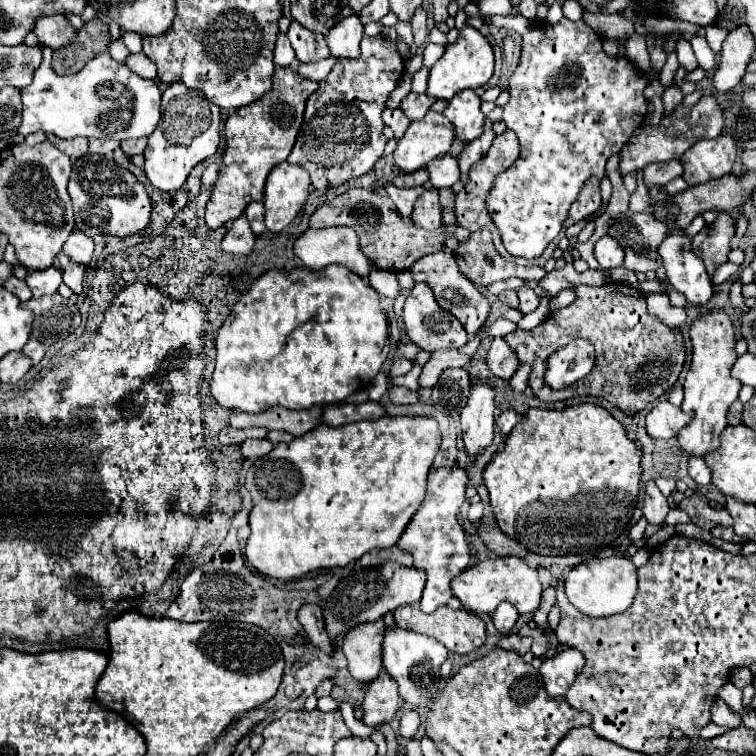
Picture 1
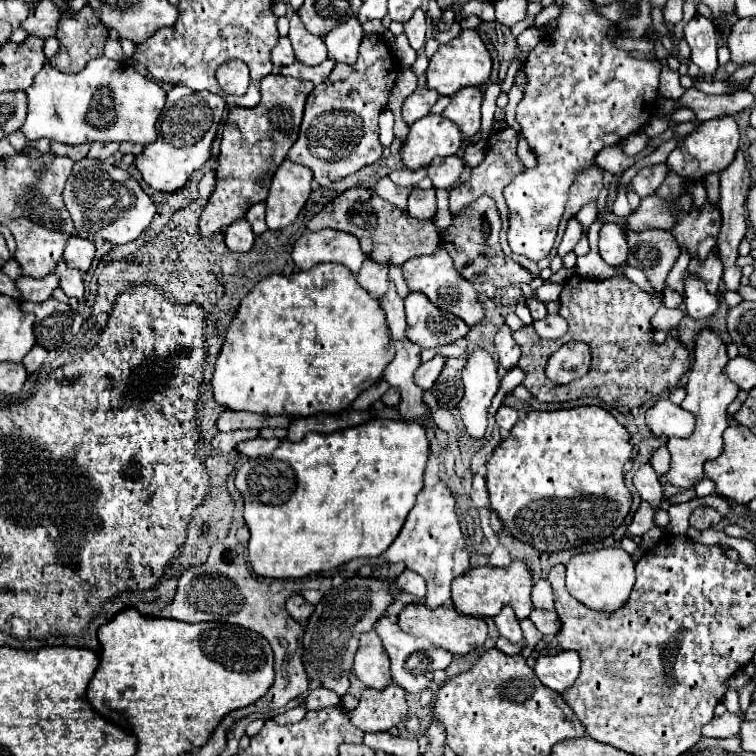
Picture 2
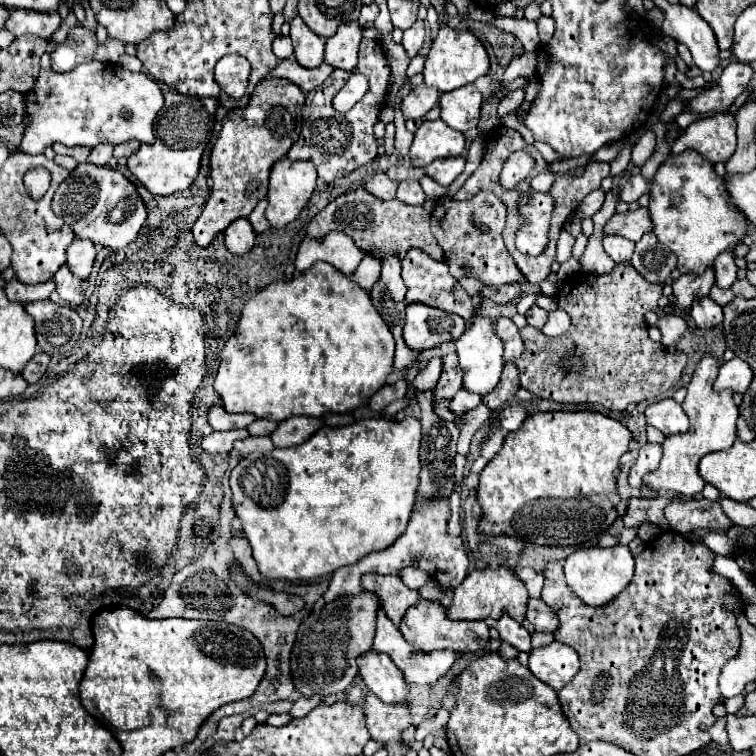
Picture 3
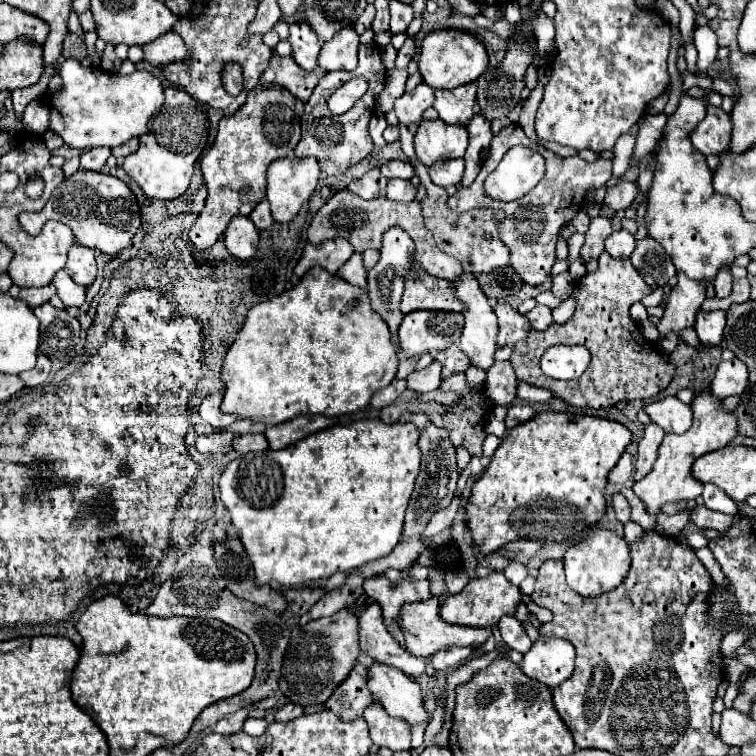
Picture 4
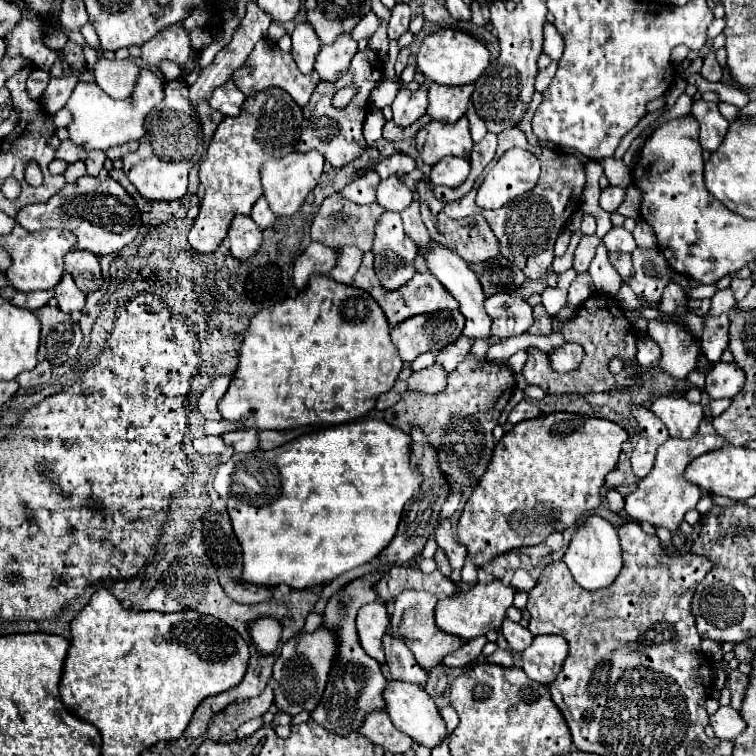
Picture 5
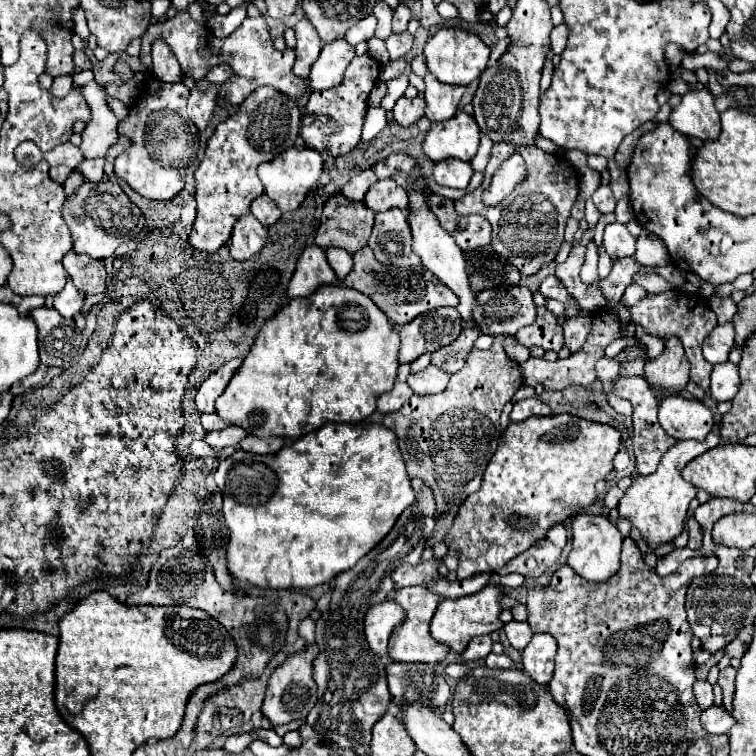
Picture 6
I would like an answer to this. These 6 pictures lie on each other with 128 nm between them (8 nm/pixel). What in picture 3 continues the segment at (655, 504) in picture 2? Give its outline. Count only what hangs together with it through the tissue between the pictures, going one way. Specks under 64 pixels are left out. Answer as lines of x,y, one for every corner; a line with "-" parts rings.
650,442
644,444
640,448
640,452
638,452
634,468
630,470
630,476
628,476
630,486
640,488
644,474
654,472
658,468
658,464
660,464
660,458
662,458
662,446
660,444
650,444

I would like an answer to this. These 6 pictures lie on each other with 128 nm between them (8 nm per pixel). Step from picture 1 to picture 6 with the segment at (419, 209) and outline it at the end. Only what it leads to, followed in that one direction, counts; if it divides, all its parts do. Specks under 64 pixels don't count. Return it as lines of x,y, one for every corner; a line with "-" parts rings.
392,178
378,180
366,194
364,204
374,212
386,212
390,208
408,208
408,194

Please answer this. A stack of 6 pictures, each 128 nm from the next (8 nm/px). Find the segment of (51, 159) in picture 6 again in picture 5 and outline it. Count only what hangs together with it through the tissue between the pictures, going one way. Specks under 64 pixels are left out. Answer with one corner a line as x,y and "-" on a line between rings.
62,140
60,148
56,150
56,158
62,158
62,160
66,160
66,162
84,160
84,158
86,158
86,150
80,148
78,144
72,144
70,140

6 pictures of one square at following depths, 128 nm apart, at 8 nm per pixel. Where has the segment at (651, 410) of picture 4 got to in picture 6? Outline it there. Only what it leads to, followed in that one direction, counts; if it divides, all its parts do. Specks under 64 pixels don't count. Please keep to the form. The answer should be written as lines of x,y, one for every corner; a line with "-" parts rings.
664,396
660,400
660,408
658,408
658,420
660,426
664,428
664,432
676,440
698,440
702,442
706,438
706,434
712,430
714,418
712,412
698,400
686,400
682,396

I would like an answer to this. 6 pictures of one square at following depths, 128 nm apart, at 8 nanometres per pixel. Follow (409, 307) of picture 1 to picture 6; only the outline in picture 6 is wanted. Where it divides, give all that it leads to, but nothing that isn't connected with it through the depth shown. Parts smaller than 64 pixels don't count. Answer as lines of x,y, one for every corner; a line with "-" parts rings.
438,308
438,310
432,310
428,314
416,316
416,320
412,320
404,326
396,326
396,330
398,330
400,340
402,340
398,360
402,364
408,364
408,362
414,362
422,354
432,354
434,350
454,342
462,330
462,318
460,318
460,312
456,308

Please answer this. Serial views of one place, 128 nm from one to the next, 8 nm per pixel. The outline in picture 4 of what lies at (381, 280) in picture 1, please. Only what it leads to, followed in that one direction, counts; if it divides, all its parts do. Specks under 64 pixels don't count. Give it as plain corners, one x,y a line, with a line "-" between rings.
354,252
354,254
352,254
352,258
340,268
338,276
344,278
344,280
348,280
348,282
354,284
354,286
366,288
368,272
366,272
366,268
364,268
364,264
362,264
362,256
360,256
360,252

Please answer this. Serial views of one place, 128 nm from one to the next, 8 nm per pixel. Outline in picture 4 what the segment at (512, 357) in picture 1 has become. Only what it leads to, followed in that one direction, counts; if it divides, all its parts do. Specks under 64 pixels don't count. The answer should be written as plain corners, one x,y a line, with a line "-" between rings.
496,304
494,312
498,316
498,326
500,326
500,334
498,334
498,344
500,346
516,344
516,342
520,342
528,336
530,324
528,324
526,316
518,314
512,306

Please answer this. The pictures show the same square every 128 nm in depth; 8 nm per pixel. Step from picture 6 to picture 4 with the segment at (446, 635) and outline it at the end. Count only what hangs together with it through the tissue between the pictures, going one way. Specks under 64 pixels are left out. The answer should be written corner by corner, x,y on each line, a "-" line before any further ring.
490,572
486,578
472,578
462,592
458,594
450,594
442,608
440,608
440,616
450,622
450,624
460,624
460,626
480,626
480,628
490,628
496,626
500,616
508,614
514,616
516,606
522,602
522,592
518,586
514,586
512,582
506,580
506,576
502,572

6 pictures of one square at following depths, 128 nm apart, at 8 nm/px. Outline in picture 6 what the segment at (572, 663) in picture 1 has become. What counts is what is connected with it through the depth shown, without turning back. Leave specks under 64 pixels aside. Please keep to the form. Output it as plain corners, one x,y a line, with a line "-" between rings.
534,634
530,644
522,650
524,670
538,684
548,684
554,672
556,640
550,634

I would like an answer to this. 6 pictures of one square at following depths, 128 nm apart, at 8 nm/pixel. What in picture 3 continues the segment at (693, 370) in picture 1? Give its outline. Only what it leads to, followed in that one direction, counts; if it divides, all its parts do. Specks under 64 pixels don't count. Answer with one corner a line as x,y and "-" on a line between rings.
712,354
704,356
698,366
696,372
688,384
688,394
686,400
682,402
682,408
690,420
690,428
686,434
682,436
668,436
662,444
664,454
660,460
660,466
656,468
656,472
650,472
644,476
644,484
658,490
658,492
680,492
686,496
698,494
704,488
704,480
698,474
698,462
702,456
716,452
716,450
728,450
734,440
736,440
736,420
738,420
738,408
732,400
732,392
724,390
724,392
716,392
714,390
714,380
718,376
718,368
720,362
718,358
714,358

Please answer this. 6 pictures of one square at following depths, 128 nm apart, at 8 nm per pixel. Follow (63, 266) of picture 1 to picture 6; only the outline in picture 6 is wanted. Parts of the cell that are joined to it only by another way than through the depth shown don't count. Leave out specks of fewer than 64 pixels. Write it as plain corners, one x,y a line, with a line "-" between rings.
72,280
66,282
66,286
62,288
62,292
58,292
54,296
54,308
64,316
64,318
72,318
74,314
80,312
84,302
84,294
76,290
76,286
72,284

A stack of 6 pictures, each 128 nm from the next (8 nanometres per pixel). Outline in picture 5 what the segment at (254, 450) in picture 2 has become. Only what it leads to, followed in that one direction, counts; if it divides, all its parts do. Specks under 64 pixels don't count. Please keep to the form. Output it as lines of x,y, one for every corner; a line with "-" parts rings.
234,430
222,436
228,446
232,446
236,452
254,452
258,448
258,432
256,430

